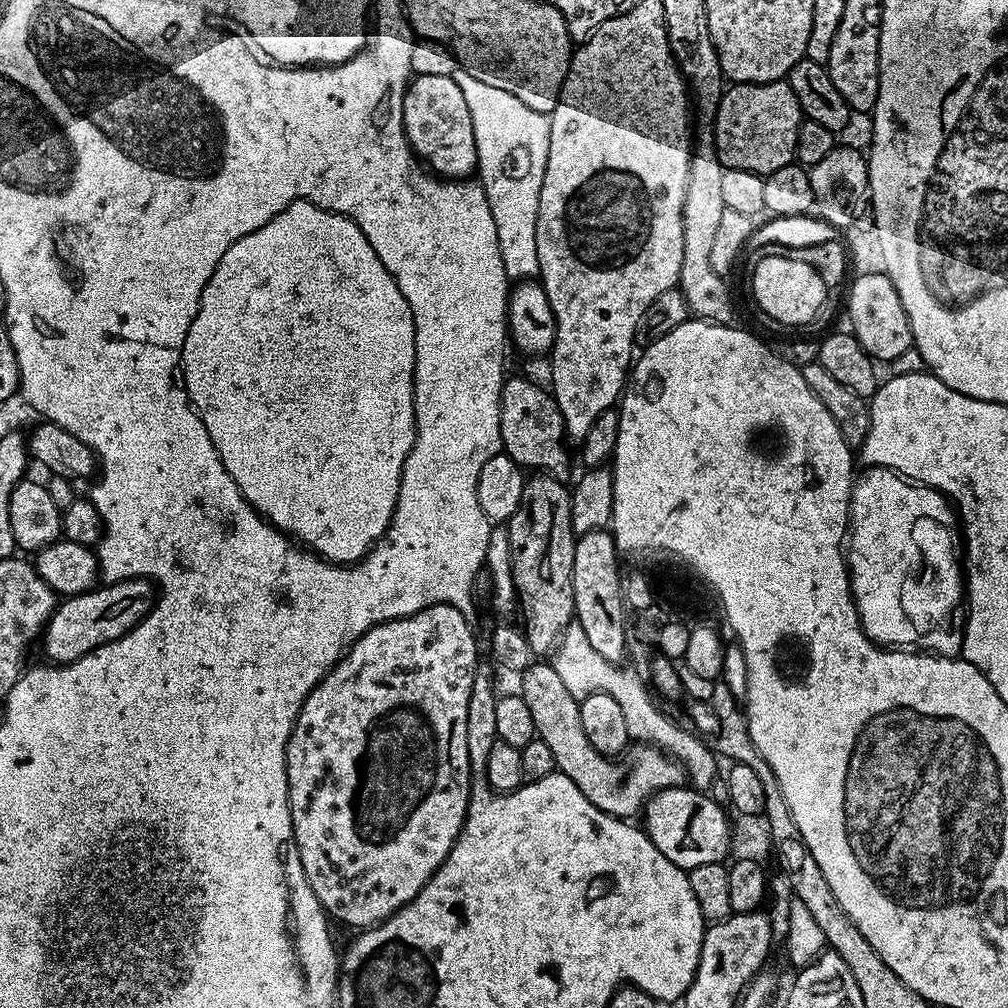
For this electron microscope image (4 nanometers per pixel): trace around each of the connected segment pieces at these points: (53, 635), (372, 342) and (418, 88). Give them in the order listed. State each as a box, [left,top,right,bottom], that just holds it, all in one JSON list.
[[42,578,153,665],[182,200,416,566],[402,76,476,178]]

